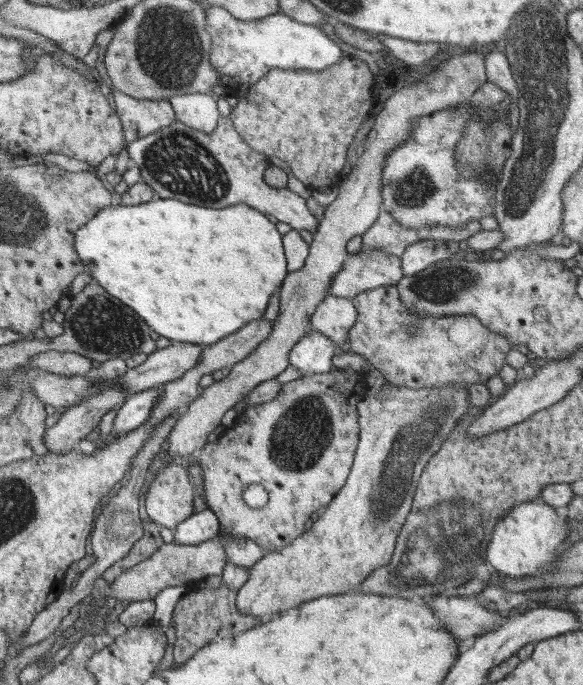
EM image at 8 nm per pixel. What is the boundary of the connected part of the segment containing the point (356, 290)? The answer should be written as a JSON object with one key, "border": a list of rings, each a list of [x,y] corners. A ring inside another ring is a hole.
{"border":[[[382,249],[350,254],[342,271],[333,279],[328,294],[353,299],[364,291],[398,285],[404,279],[401,258]]]}

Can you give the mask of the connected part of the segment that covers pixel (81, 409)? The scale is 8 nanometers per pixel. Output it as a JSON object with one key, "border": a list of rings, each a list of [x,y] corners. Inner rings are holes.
{"border":[[[108,387],[92,394],[77,405],[62,412],[62,416],[46,435],[46,444],[54,454],[68,454],[77,449],[78,443],[100,422],[108,411],[117,410],[130,395],[128,389]]]}

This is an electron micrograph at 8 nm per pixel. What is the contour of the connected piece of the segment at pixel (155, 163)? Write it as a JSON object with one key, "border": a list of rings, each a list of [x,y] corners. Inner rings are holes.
{"border":[[[222,116],[210,133],[175,120],[154,134],[130,142],[127,151],[131,163],[141,170],[142,182],[154,190],[157,198],[215,209],[247,204],[297,231],[315,233],[319,227],[320,222],[306,207],[305,197],[288,188],[274,188],[265,180],[265,170],[270,166],[268,156],[258,152],[241,136],[229,116]]]}

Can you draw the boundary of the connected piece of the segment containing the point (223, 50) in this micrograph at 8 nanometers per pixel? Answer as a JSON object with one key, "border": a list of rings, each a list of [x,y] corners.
{"border":[[[212,6],[205,11],[208,30],[213,37],[211,63],[228,85],[257,83],[274,68],[324,70],[350,56],[342,52],[342,48],[319,26],[304,24],[281,12],[244,21],[219,6]]]}

